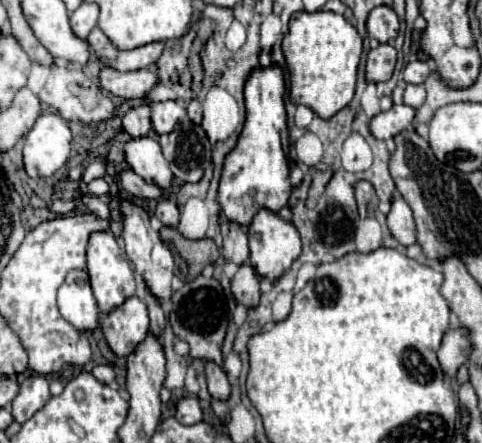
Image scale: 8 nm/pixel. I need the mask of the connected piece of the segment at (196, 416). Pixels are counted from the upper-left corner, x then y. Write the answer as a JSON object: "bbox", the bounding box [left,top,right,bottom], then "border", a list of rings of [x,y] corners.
{"bbox":[176,397,202,425],"border":[[[182,397],[176,405],[176,419],[182,425],[194,425],[202,421],[202,409],[198,397]]]}

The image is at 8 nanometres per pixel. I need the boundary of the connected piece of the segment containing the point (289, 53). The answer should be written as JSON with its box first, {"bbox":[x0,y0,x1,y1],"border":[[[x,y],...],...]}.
{"bbox":[282,11,362,119],"border":[[[330,11],[296,13],[282,41],[282,51],[290,71],[290,99],[296,105],[306,105],[318,117],[330,119],[352,101],[362,57],[362,37],[342,15]]]}

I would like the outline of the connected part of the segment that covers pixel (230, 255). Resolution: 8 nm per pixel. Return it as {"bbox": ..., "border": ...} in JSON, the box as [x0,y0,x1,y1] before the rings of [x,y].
{"bbox":[222,221,248,265],"border":[[[230,221],[222,223],[222,237],[224,237],[224,245],[222,245],[222,257],[226,261],[232,261],[236,265],[244,265],[248,261],[248,237],[246,231]]]}

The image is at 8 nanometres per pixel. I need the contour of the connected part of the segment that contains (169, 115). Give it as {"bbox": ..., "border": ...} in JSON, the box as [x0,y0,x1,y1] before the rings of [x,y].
{"bbox":[152,101,186,135],"border":[[[160,101],[152,107],[152,129],[158,135],[170,133],[182,119],[186,117],[186,109],[176,101]]]}

